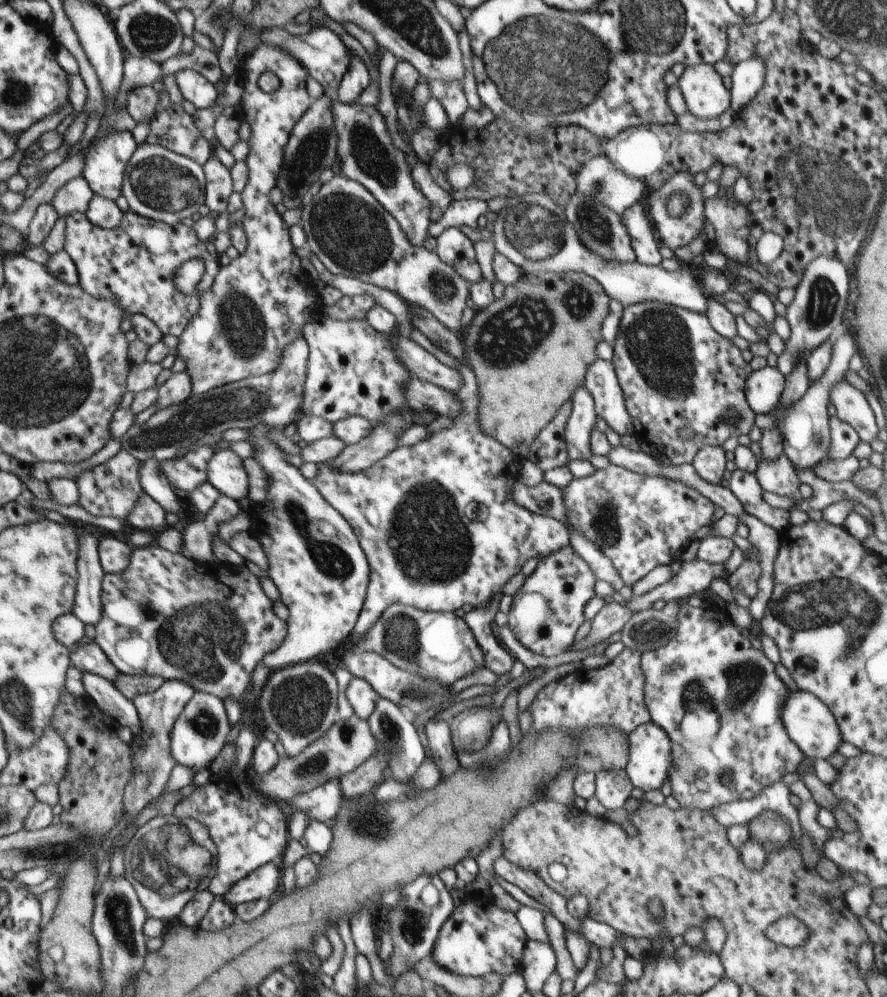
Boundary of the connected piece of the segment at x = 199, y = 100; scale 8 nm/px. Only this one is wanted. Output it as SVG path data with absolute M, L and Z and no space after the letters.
M184 69L177 74L177 83L183 98L194 104L196 109L207 109L216 103L218 90L200 73Z

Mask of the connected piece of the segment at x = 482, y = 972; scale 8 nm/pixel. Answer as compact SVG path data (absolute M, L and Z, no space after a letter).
M474 897L454 908L442 924L431 958L440 968L461 976L483 977L496 973L504 977L520 971L527 940L514 913L500 910L495 902L485 905Z

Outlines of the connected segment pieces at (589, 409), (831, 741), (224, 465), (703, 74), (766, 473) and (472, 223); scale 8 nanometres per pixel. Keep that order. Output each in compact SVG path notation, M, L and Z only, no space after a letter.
M584 387L576 388L572 398L572 413L565 427L567 456L571 460L590 460L593 455L590 446L590 434L596 426L595 404L590 392Z
M802 689L790 690L790 694L784 702L784 708L782 708L782 724L786 728L786 734L790 736L790 740L800 747L807 758L827 760L844 743L834 714L826 708L824 702L816 698L816 695Z
M230 449L219 450L210 458L206 470L207 481L221 495L241 502L247 497L249 490L248 474L240 459Z
M713 64L688 65L678 85L687 104L687 110L701 119L720 116L731 106L731 94Z
M784 452L773 461L761 459L756 475L764 490L780 496L797 496L801 483L791 460Z
M464 197L454 199L444 210L442 218L438 220L438 227L448 229L449 227L469 226L474 229L485 220L488 210L490 209L486 201Z

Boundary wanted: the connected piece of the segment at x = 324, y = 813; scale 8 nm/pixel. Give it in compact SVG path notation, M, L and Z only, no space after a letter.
M339 780L319 785L309 792L294 796L289 805L305 812L309 820L331 822L338 815L342 802L342 790Z

